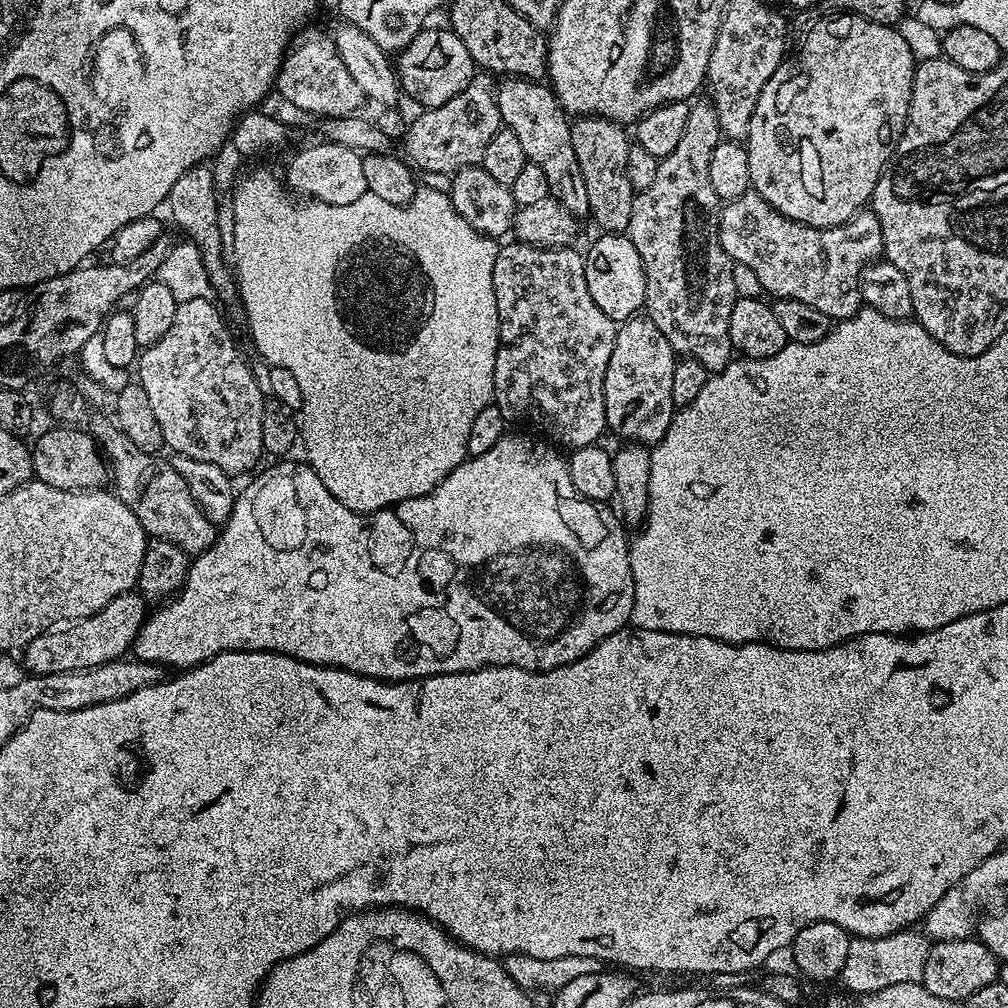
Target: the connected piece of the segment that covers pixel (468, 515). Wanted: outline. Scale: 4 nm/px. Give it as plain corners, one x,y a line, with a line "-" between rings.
505,434
501,440
494,442
494,446
490,446
490,450
486,454
465,459
464,463
456,467
454,471
444,475
444,478
437,482
431,492
415,500
404,501
402,505
404,520
396,513
399,511
392,508
383,508
381,512
373,512
368,515
346,510
346,506
342,506
342,502
334,499
330,494
330,490
326,490
326,486
322,486
322,478
318,478
318,474
314,474
314,470
308,467
307,463
299,462
300,464
296,464
291,468
290,465
284,464
288,462
280,462
277,463
280,464
277,468
268,468
265,472
257,471
251,477
253,480
244,488
245,494
252,496
252,501
248,504
247,498
244,497
244,492
237,495
234,510
230,514
230,518
219,529
216,543
212,545
209,551
197,555
189,563
188,577
184,579
184,587
180,589
175,598
167,601
163,606
157,607
153,611
156,613
153,616
151,613
145,619
144,625
140,627
140,633
136,636
134,645
135,659
145,660
147,664
159,664
161,666
169,664
170,667
176,668
172,670
187,670
196,667
197,664
203,664
205,660
209,660
211,656
217,656
220,652
281,652
283,656
293,656
296,660
301,660
307,664
318,664
321,668
341,668
359,676
368,676
372,680
395,682
397,680
419,680
422,676
473,672
479,668
521,668
531,672
549,672
558,666
566,666
570,662
582,658
598,642
602,642
610,634
621,631
631,621
632,607
634,606
634,582
632,581
630,554
628,553
630,536
627,536
626,533
628,532
622,523
621,517
613,509
612,513
608,509
608,506
601,506
599,503
587,500
585,496
578,494
578,490
574,490
574,486
570,482
567,459
563,455
560,457
559,454
561,455
561,453
551,443
545,442
540,438
533,438
531,435
528,436

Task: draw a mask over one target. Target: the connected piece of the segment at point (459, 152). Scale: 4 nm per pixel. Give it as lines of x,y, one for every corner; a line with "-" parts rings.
488,74
473,75
466,90
456,94
450,102
437,108
423,109
419,113
421,116
408,125
408,132
402,141
403,155
424,172
455,174
464,168
479,166
490,138
494,138
502,127
496,101
498,88
495,83
492,85
492,80
493,77

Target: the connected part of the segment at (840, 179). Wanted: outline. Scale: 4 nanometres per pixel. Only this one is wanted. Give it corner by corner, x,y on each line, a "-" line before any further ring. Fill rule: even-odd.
836,14
833,20
814,25
804,40
804,57
800,60
800,68
806,79
798,83
800,96
788,104
788,112
796,112
796,104
800,104
804,96
812,96
812,128
804,132
804,128
800,128
792,116
780,116
780,112
772,108
777,81
766,82
750,118
750,130
746,137
754,191
774,210
799,224
833,228
848,223
871,201
878,178
888,167
896,144
904,133
917,63
899,27
870,22
851,14
-
816,84
828,84
832,92
812,92

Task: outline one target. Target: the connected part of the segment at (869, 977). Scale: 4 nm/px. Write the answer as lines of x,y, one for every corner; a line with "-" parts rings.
918,930
896,932
882,939
855,937
850,944
849,953
846,954
846,963
840,971
839,981
856,996
903,982
921,983
924,979
925,956
931,945
928,937

